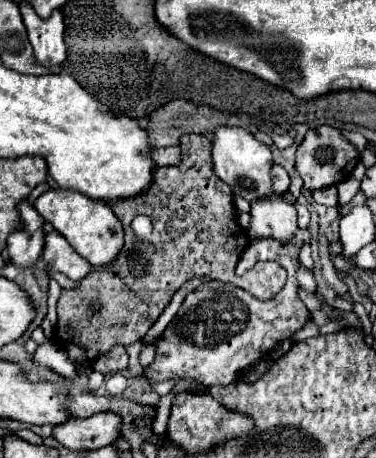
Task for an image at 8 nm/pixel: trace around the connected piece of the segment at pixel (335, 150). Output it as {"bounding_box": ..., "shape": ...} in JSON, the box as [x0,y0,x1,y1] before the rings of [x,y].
{"bounding_box":[296,125,360,191],"shape":[[[320,125],[320,127],[310,129],[296,151],[296,171],[300,173],[304,187],[308,191],[316,191],[316,189],[346,181],[352,175],[352,169],[356,167],[356,163],[360,163],[360,153],[340,133],[340,129],[330,127],[330,125]]]}

